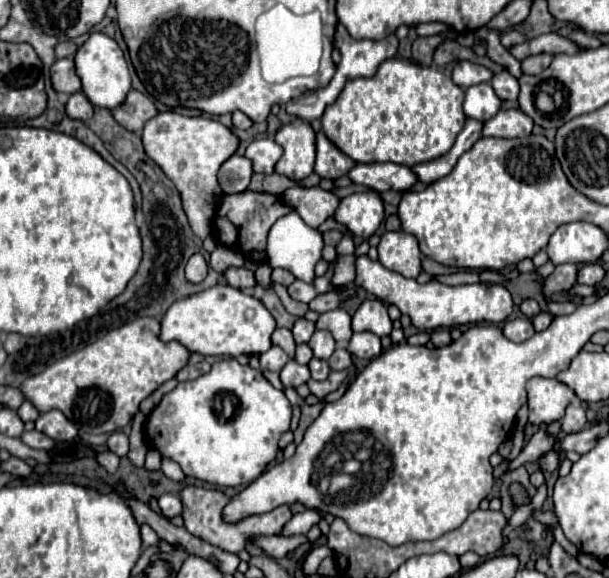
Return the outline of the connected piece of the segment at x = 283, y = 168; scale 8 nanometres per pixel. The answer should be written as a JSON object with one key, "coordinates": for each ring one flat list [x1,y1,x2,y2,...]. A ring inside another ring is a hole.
{"coordinates":[[296,121,280,127,274,141,284,149,284,155,274,165,276,173,292,181,300,181,314,171,316,133,306,121]]}

